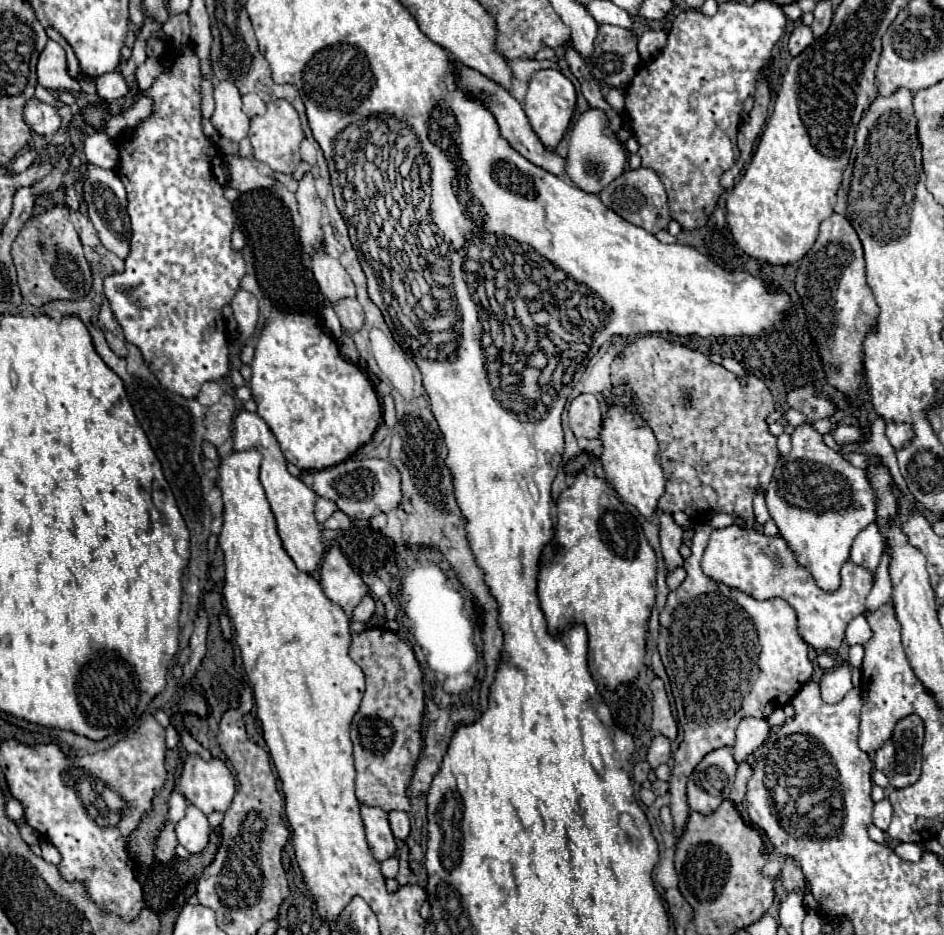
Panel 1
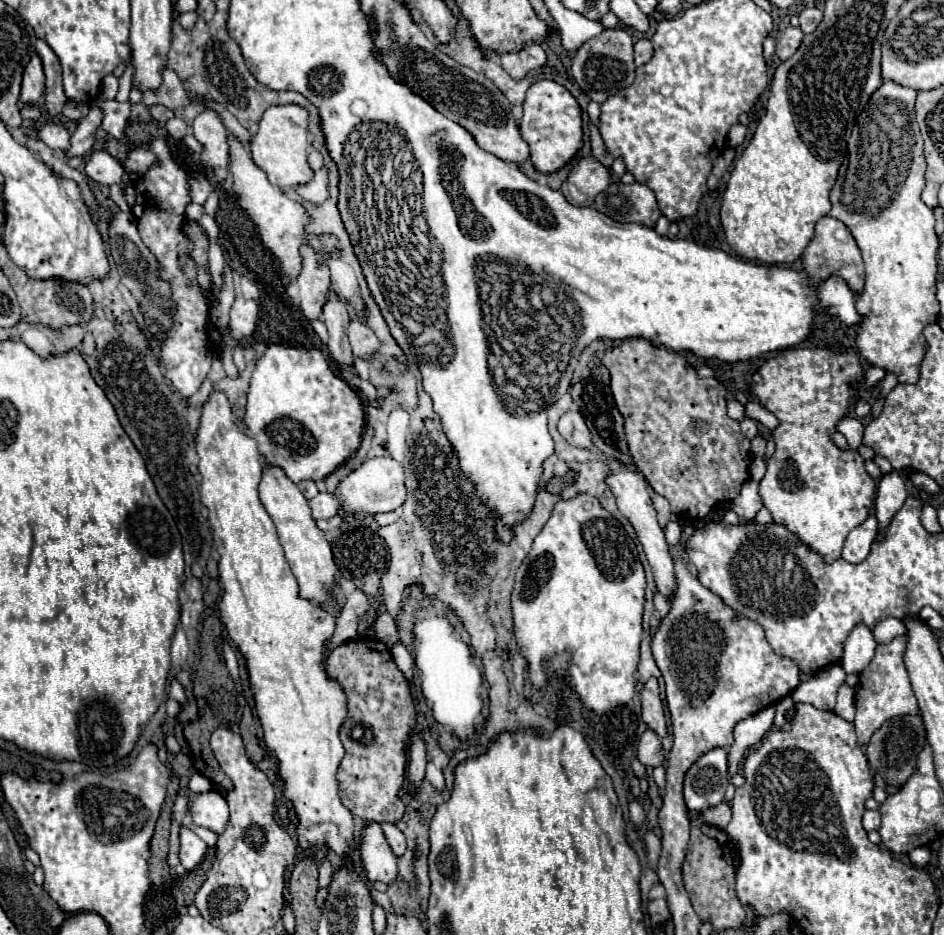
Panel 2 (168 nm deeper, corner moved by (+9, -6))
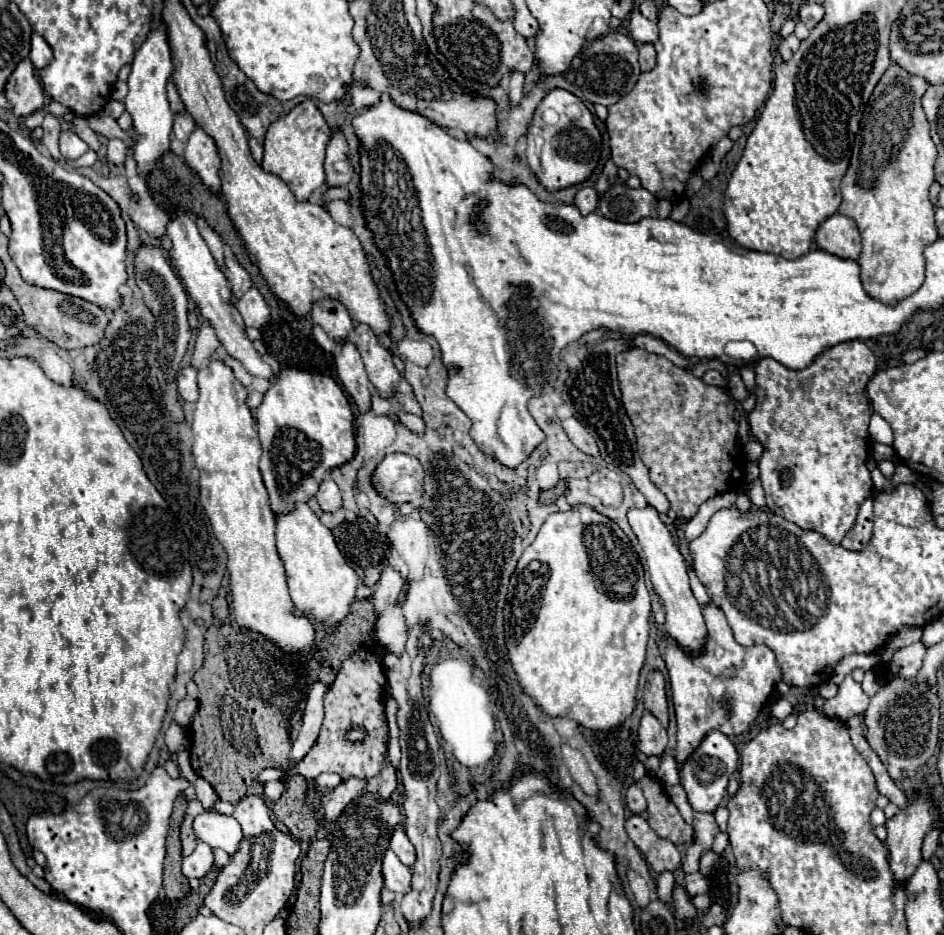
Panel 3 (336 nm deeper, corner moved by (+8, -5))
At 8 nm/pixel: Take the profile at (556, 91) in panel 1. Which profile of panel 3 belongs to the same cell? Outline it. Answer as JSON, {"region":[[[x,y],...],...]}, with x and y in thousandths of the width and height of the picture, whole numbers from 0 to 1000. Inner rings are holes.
{"region":[[[583,96],[568,113],[557,143],[557,171],[570,195],[583,205],[619,195],[636,169],[638,145],[619,109],[602,96]]]}

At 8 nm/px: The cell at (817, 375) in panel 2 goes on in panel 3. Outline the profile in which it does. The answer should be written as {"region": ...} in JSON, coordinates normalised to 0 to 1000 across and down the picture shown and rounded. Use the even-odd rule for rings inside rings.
{"region":[[[911,364],[890,366],[873,374],[850,396],[837,396],[818,383],[805,383],[801,389],[801,434],[794,441],[792,451],[797,464],[809,477],[803,498],[805,516],[811,526],[811,541],[843,563],[871,571],[881,582],[892,580],[900,569],[900,563],[905,563],[909,541],[924,530],[924,511],[917,501],[917,462],[924,439],[915,417],[926,398],[928,381]]]}

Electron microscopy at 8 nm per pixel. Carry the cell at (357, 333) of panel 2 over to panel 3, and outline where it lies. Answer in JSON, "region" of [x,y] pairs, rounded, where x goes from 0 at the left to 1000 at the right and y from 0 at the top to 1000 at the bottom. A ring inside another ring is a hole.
{"region":[[[388,347],[375,349],[373,364],[375,364],[379,376],[383,379],[388,400],[390,400],[392,409],[396,411],[396,415],[405,424],[415,424],[419,419],[419,411],[426,406],[426,402],[417,394],[415,379],[411,376],[411,372],[403,370],[398,357]]]}

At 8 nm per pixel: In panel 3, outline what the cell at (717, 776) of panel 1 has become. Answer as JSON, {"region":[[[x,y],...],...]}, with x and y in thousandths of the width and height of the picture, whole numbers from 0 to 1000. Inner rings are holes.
{"region":[[[761,781],[750,783],[746,794],[731,806],[731,811],[720,821],[720,839],[729,849],[729,858],[739,868],[756,868],[769,849],[773,828],[782,819],[782,804],[773,789]]]}

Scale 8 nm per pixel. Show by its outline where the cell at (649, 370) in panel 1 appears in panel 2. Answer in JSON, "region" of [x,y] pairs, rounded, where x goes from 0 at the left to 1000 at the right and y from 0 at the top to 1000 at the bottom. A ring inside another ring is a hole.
{"region":[[[664,363],[645,373],[639,382],[647,397],[647,418],[654,437],[662,446],[662,463],[675,502],[683,508],[688,519],[711,538],[711,549],[730,555],[745,555],[760,538],[781,532],[785,519],[793,512],[796,474],[787,467],[783,452],[770,444],[768,414],[760,405],[743,405],[728,393],[724,380],[692,369],[685,363]]]}

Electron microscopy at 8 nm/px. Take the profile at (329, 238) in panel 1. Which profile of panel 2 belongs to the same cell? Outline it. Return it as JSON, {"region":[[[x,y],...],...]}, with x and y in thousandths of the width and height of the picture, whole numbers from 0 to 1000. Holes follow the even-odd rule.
{"region":[[[340,179],[334,189],[332,189],[332,196],[325,196],[323,200],[315,200],[315,206],[323,213],[323,215],[332,215],[332,217],[342,217],[346,211],[349,211],[349,204],[346,204],[346,198],[349,198],[349,183],[346,179]]]}

